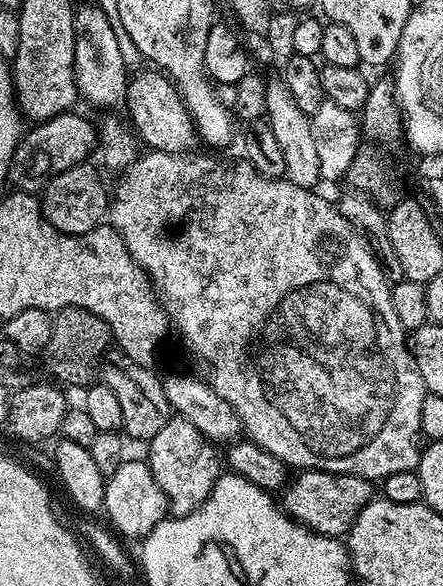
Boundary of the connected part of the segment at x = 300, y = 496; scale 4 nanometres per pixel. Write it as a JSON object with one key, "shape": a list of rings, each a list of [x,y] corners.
{"shape":[[[304,469],[294,474],[293,480],[282,490],[281,505],[287,516],[301,522],[306,529],[326,537],[346,538],[351,524],[373,500],[372,482],[352,473],[327,473],[324,469]]]}

